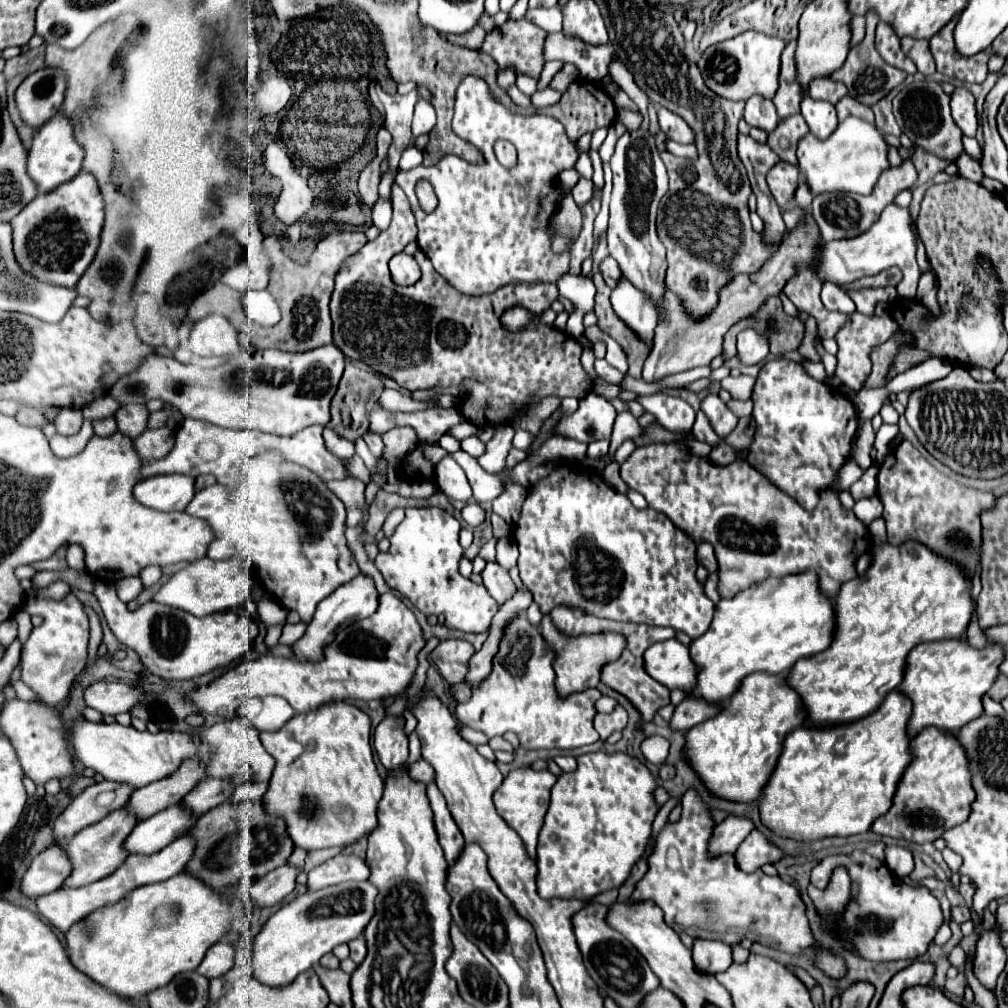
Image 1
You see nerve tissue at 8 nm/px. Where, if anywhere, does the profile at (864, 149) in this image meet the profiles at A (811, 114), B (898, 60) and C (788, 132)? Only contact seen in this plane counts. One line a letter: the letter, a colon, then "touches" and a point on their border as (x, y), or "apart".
A: touches (828, 136)
B: apart
C: touches (797, 148)

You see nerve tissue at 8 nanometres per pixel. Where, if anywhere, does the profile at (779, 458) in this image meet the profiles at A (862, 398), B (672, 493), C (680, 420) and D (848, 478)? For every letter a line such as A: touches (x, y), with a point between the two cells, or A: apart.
A: touches (855, 411)
B: touches (785, 492)
C: apart
D: touches (839, 473)

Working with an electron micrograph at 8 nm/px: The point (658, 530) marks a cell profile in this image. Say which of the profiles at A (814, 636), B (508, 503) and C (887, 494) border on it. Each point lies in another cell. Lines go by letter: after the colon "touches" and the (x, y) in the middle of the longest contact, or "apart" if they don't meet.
A: touches (709, 625)
B: touches (520, 510)
C: apart

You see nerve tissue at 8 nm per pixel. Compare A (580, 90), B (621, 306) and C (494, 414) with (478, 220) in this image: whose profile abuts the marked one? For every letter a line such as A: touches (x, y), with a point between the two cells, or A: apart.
A: touches (559, 122)
B: apart
C: touches (480, 294)

